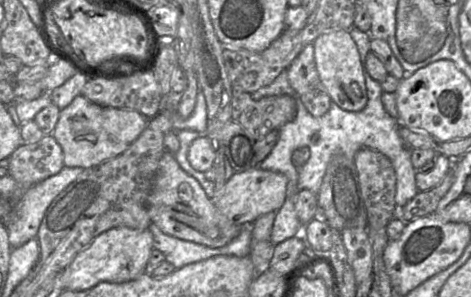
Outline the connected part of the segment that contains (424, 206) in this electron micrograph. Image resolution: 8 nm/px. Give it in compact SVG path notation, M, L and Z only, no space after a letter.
M454 163L451 170L447 173L441 183L435 188L420 192L411 199L404 207L395 208L395 218L409 223L418 218L432 215L440 200L446 195L451 188L455 179Z

